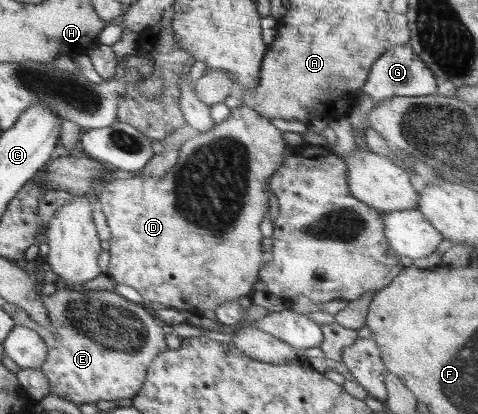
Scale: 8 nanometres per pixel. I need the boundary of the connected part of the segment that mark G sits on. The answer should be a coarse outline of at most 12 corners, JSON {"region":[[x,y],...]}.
{"region":[[409,43],[371,67],[364,94],[375,106],[437,92],[437,78]]}

